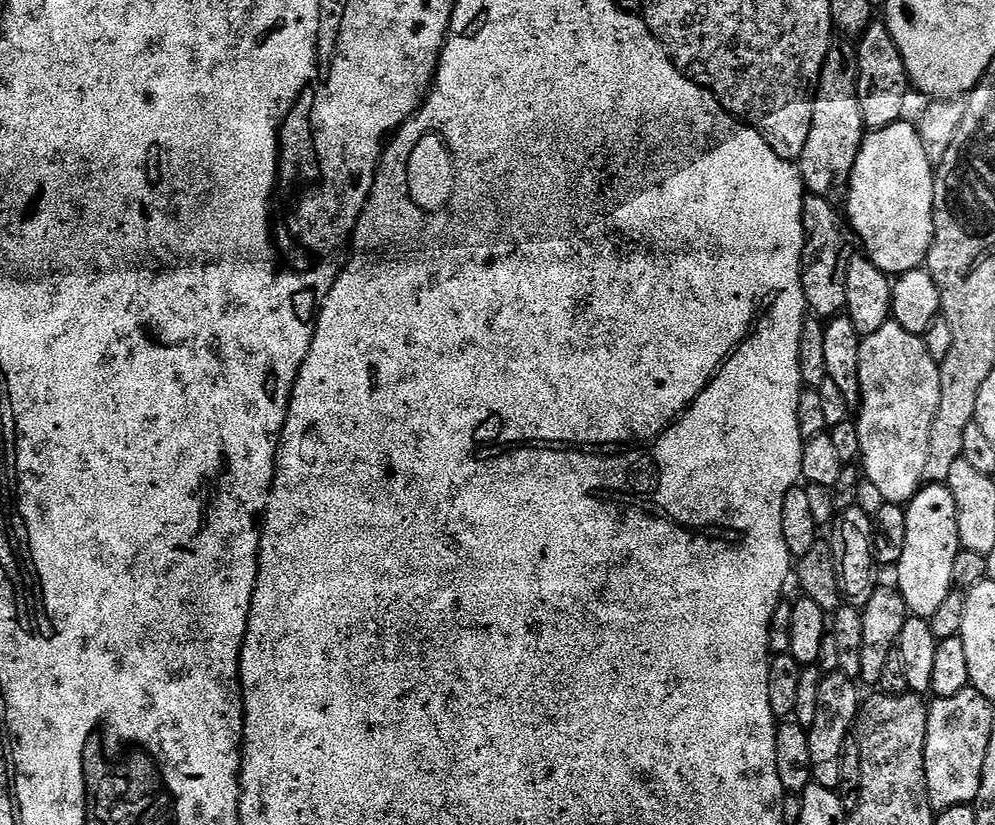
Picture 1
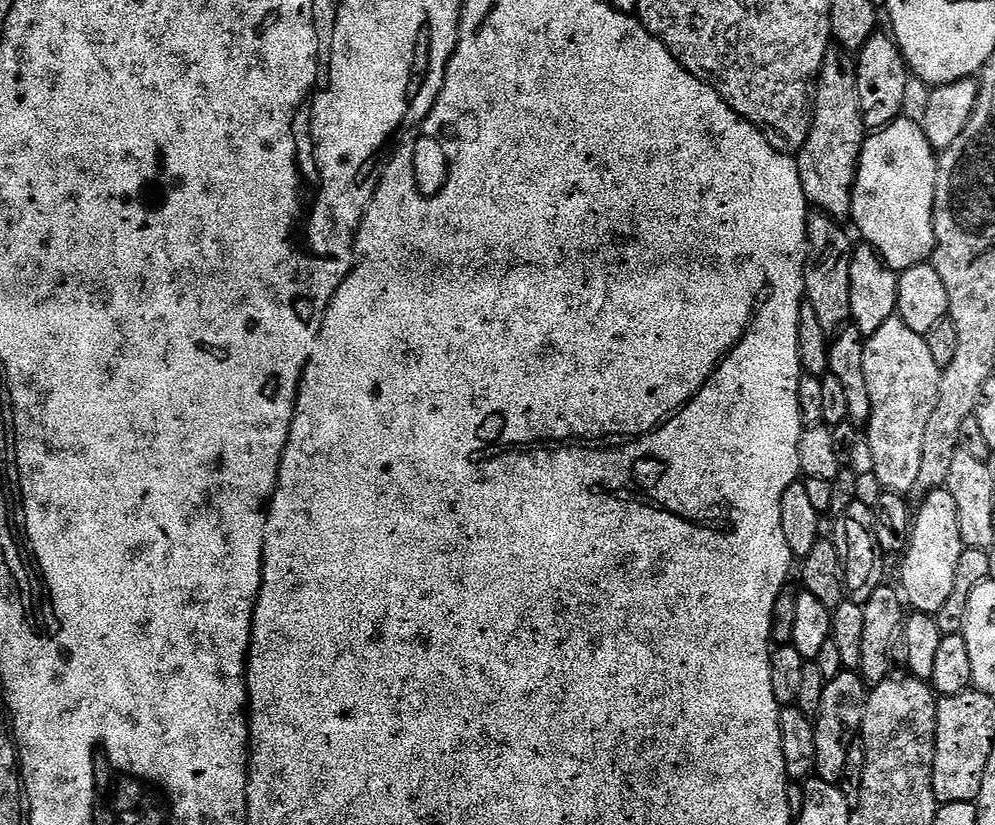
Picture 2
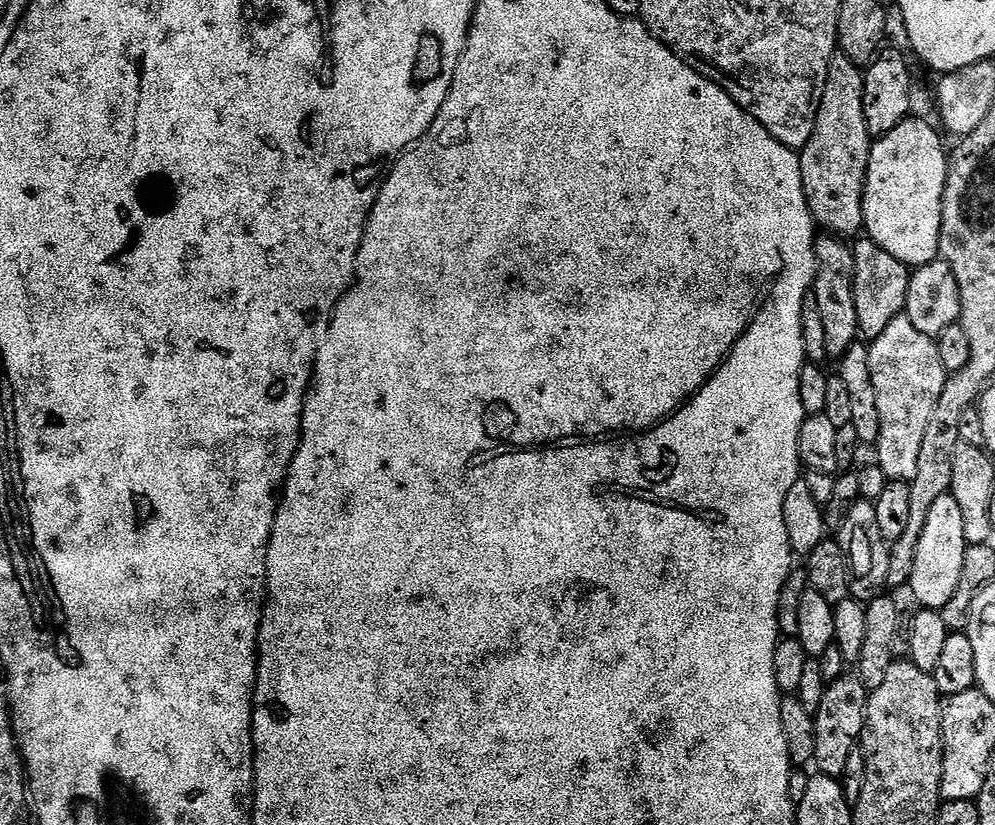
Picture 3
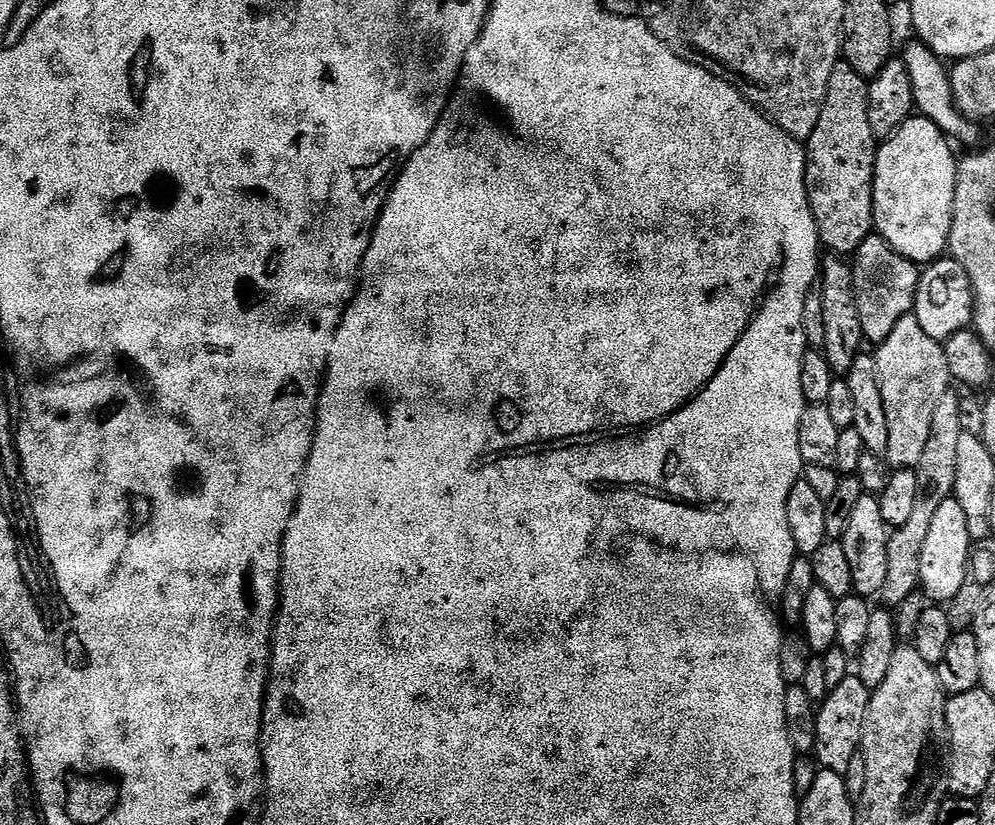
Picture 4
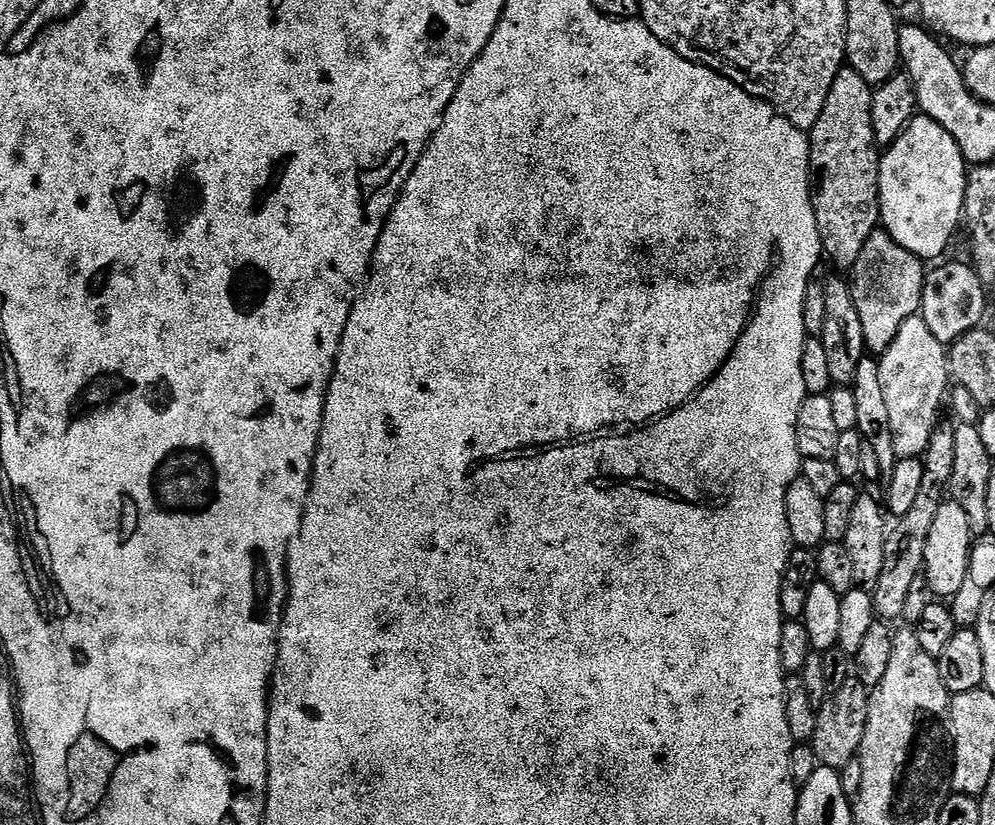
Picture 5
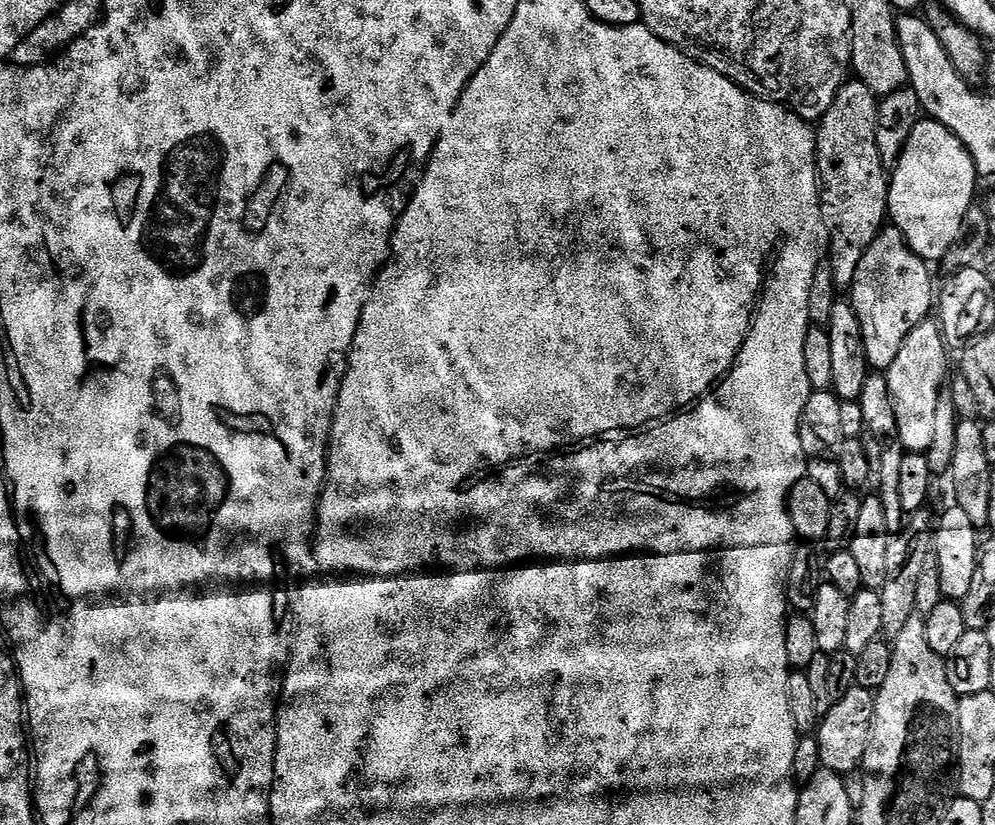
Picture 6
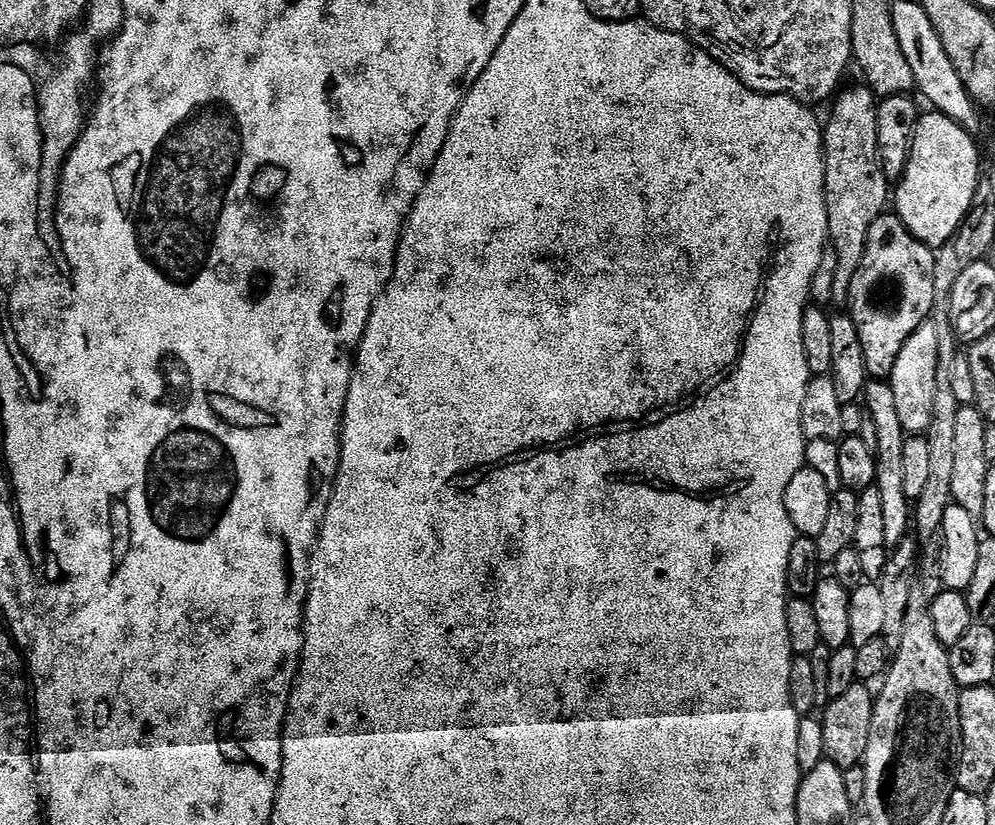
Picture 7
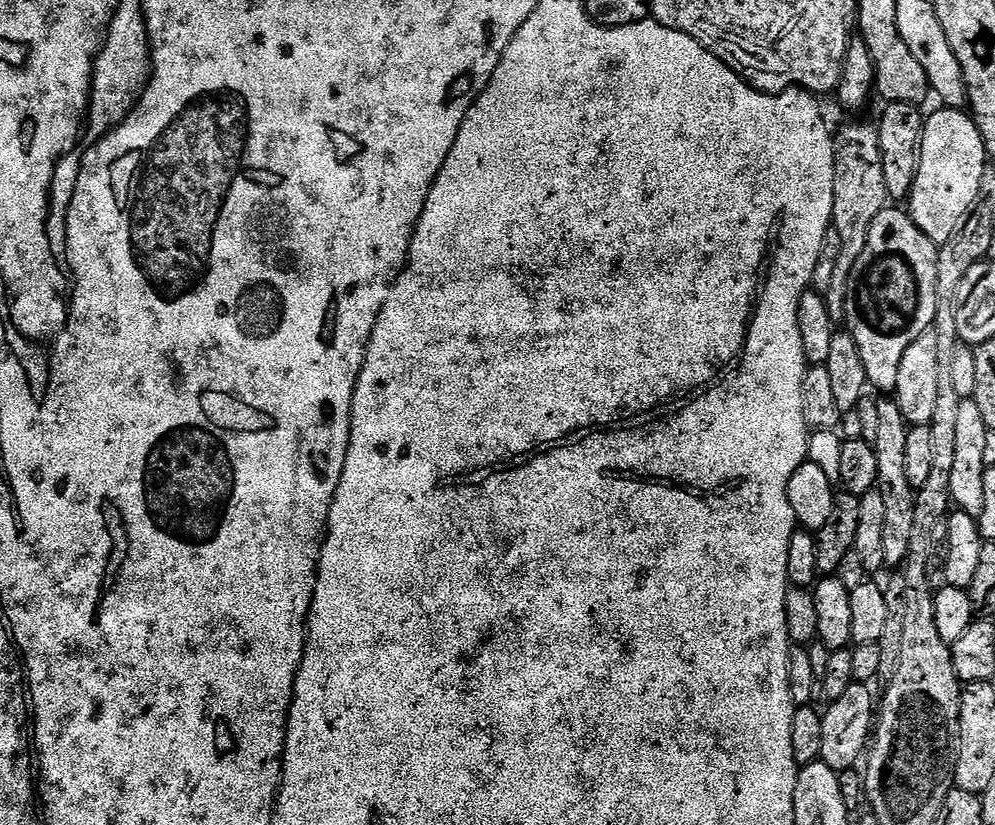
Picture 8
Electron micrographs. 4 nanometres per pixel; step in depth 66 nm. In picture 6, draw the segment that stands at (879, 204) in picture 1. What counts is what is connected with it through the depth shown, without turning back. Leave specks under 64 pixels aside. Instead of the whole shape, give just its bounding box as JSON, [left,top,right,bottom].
[888,118,978,262]

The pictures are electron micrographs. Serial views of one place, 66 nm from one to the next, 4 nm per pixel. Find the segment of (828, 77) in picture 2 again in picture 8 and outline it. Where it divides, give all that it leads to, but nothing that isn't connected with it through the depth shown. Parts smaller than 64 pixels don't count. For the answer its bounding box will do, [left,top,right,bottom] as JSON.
[824,124,889,324]

